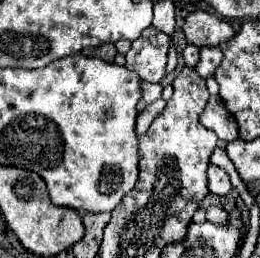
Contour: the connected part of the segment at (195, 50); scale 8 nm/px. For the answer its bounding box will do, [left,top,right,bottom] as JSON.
[183,43,199,67]

